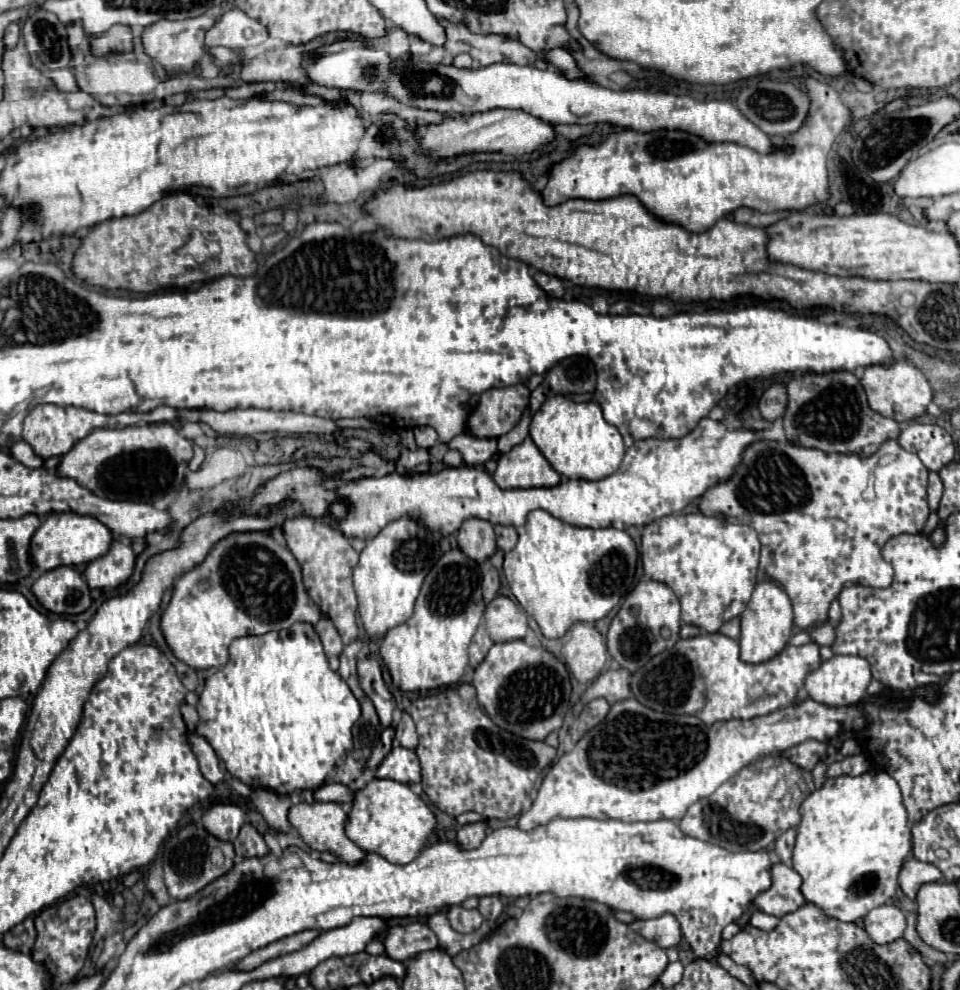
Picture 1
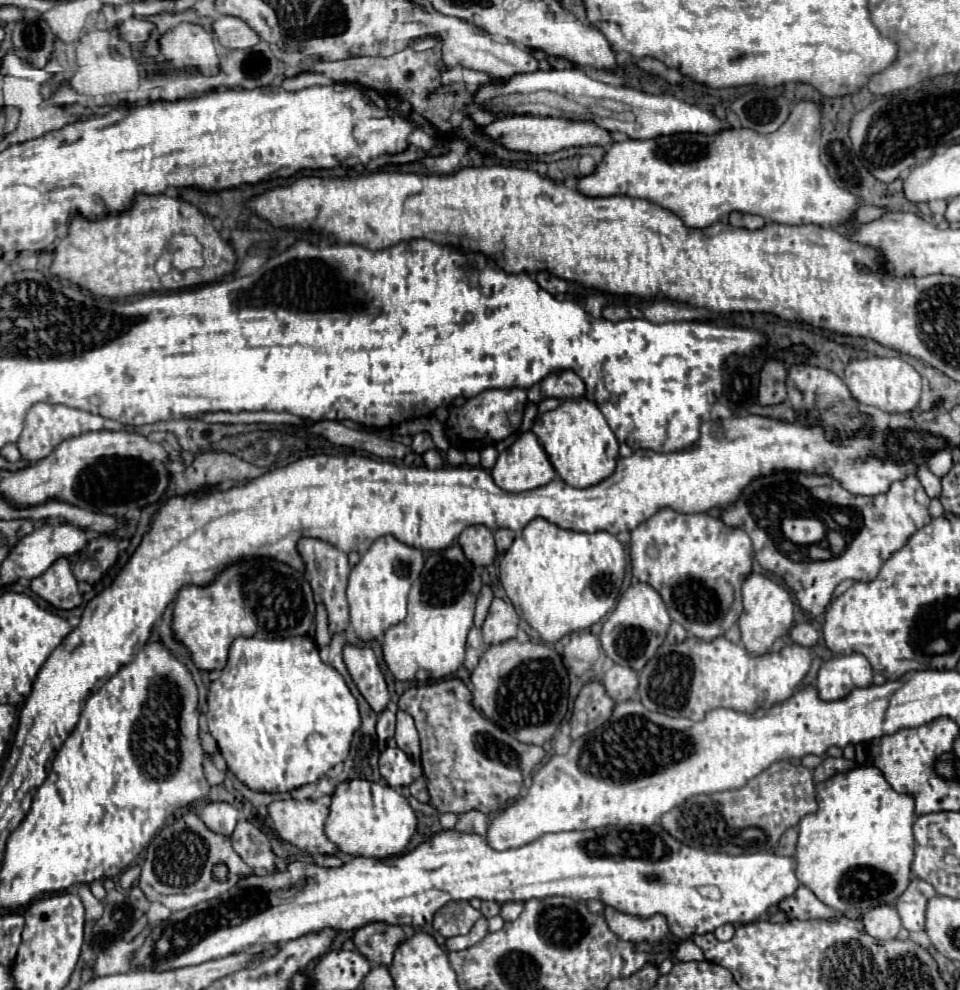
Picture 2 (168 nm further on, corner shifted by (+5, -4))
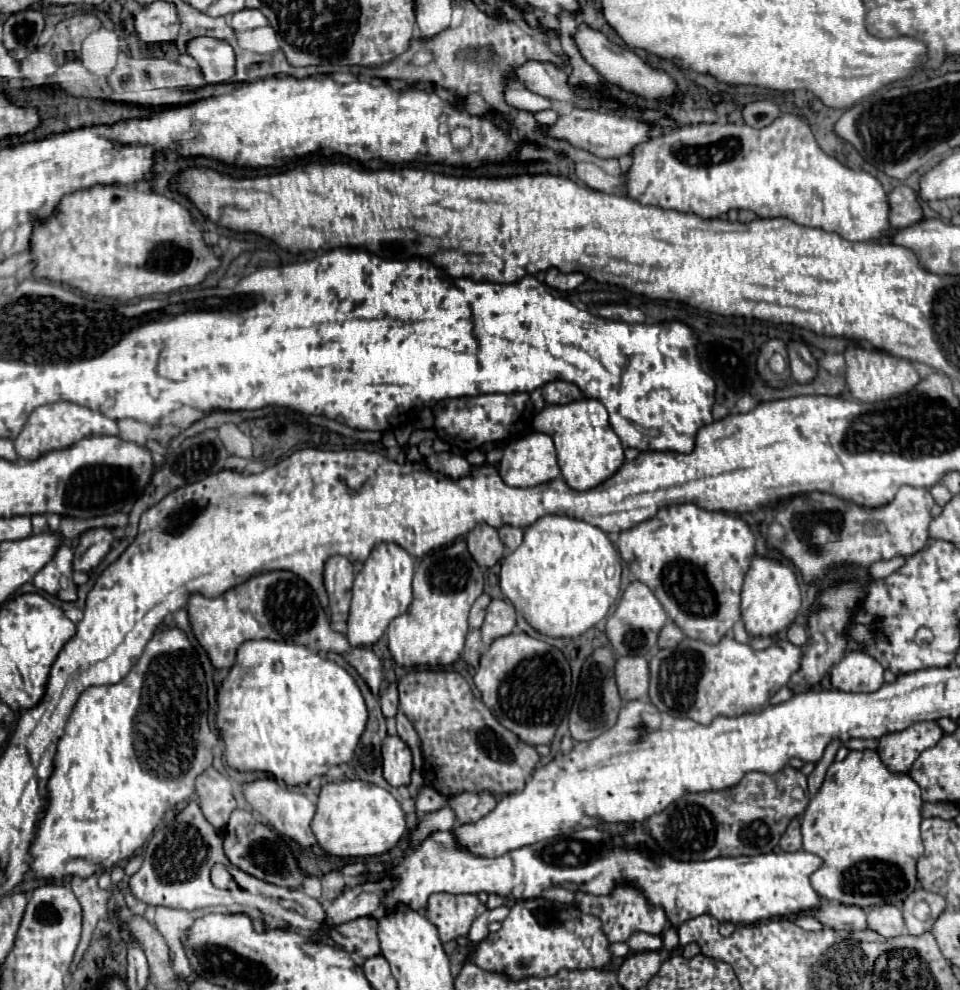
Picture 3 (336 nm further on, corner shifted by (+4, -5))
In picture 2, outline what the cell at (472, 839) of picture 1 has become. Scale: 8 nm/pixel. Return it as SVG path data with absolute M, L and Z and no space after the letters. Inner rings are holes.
M468 811L458 815L458 825L456 831L460 833L476 833L476 835L486 835L488 831L488 817L480 811Z

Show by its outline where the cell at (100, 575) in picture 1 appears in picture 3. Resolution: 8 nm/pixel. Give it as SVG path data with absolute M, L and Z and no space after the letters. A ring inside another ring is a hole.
M93 528L83 532L75 548L73 570L79 570L79 572L93 570L109 552L111 542L113 542L113 534L107 528Z

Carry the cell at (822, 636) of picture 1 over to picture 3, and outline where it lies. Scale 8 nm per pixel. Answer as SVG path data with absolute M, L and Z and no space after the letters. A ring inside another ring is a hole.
M791 624L789 630L787 630L787 638L795 646L803 646L807 642L807 632L805 632L805 628L801 624Z

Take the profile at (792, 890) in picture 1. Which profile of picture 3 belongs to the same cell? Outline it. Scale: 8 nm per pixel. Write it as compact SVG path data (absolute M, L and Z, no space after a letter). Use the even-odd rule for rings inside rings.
M823 900L819 910L815 910L815 918L833 930L853 932L853 930L867 928L867 914L859 906L845 906L845 904L835 904L835 902Z

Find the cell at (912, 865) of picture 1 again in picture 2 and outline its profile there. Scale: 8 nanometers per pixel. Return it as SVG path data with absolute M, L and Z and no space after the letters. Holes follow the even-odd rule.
M914 877L908 885L908 889L898 897L896 909L902 917L902 925L908 931L920 931L924 929L924 915L926 915L926 901L934 897L936 891L930 883Z

